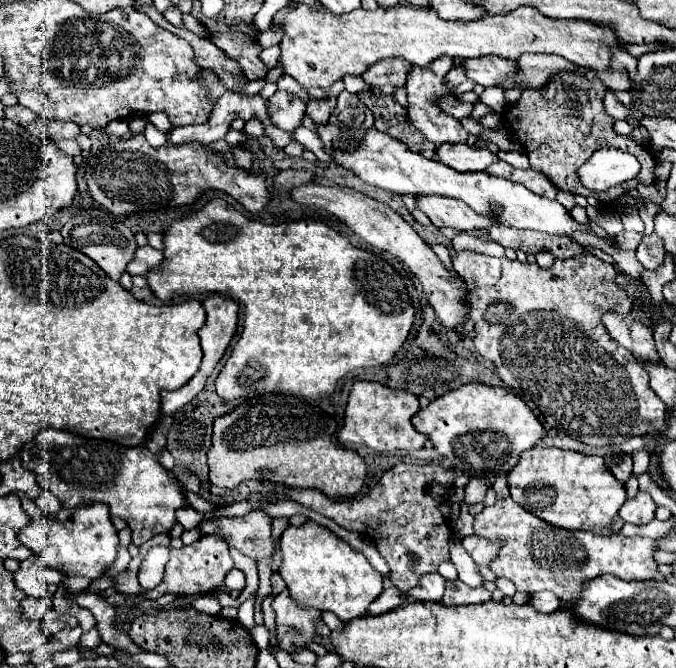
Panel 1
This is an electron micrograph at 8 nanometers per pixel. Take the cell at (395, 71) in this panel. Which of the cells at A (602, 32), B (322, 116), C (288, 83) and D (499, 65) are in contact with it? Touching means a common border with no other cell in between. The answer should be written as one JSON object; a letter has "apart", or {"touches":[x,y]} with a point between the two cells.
{"A":{"touches":[388,58]},"B":"apart","C":"apart","D":"apart"}

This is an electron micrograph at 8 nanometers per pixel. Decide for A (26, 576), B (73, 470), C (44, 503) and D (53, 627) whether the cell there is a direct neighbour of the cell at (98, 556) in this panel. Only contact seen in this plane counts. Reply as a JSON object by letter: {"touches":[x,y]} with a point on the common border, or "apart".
{"A":{"touches":[38,559]},"B":{"touches":[91,503]},"C":{"touches":[54,514]},"D":"apart"}

